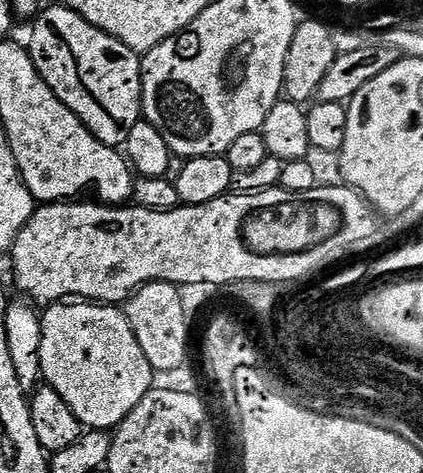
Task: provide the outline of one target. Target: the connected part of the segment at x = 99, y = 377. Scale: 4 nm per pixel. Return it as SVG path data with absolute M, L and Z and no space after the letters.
M56 303L42 314L41 320L42 380L59 392L84 426L114 430L153 388L151 364L126 316L118 308L102 303Z

